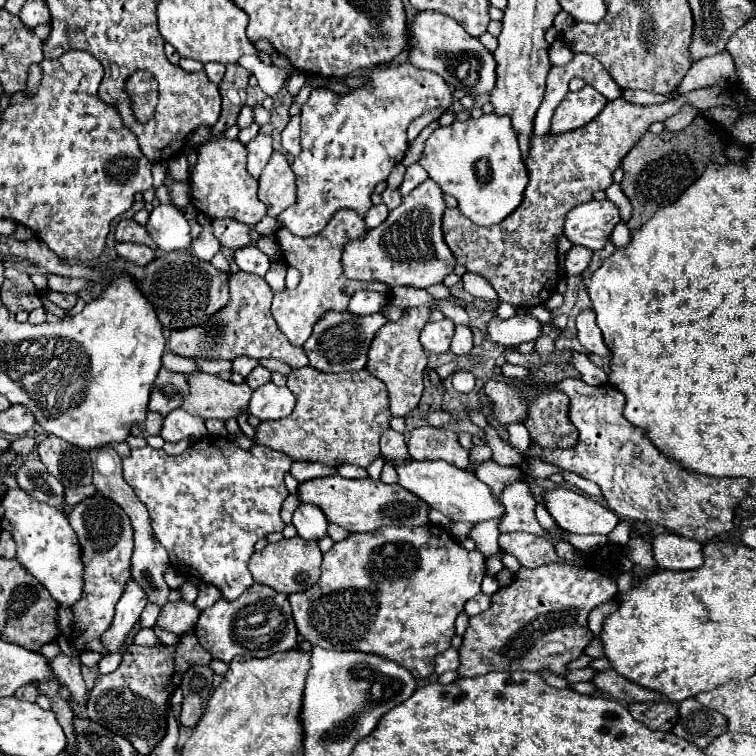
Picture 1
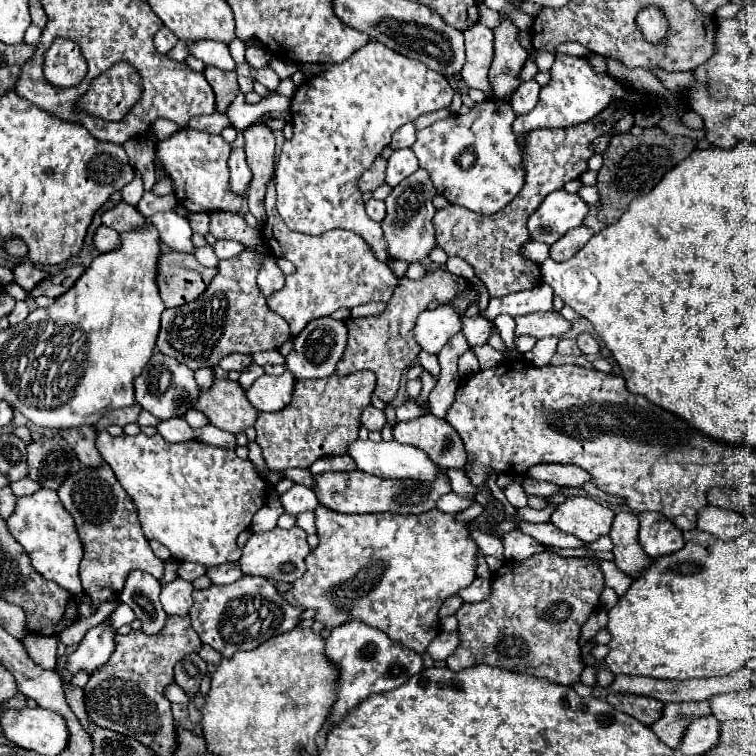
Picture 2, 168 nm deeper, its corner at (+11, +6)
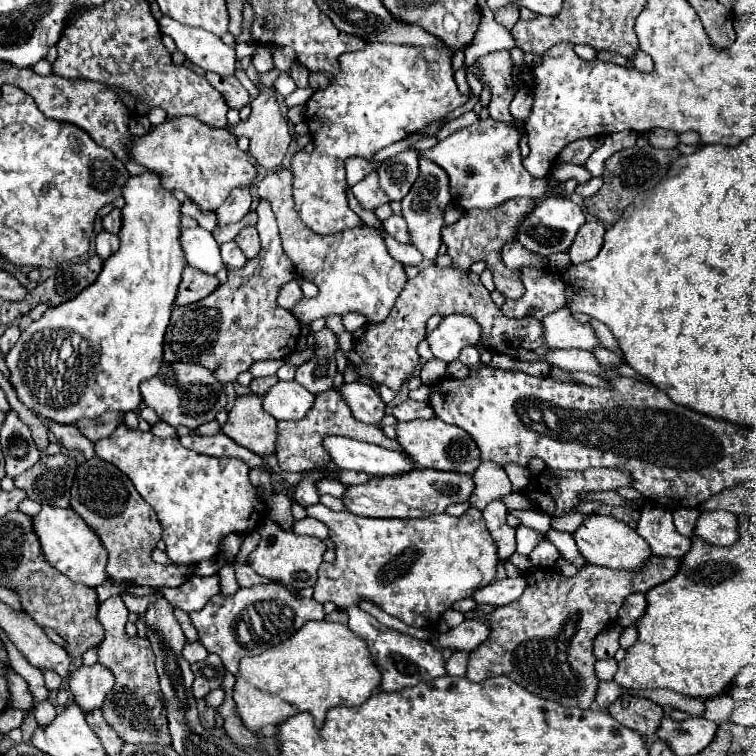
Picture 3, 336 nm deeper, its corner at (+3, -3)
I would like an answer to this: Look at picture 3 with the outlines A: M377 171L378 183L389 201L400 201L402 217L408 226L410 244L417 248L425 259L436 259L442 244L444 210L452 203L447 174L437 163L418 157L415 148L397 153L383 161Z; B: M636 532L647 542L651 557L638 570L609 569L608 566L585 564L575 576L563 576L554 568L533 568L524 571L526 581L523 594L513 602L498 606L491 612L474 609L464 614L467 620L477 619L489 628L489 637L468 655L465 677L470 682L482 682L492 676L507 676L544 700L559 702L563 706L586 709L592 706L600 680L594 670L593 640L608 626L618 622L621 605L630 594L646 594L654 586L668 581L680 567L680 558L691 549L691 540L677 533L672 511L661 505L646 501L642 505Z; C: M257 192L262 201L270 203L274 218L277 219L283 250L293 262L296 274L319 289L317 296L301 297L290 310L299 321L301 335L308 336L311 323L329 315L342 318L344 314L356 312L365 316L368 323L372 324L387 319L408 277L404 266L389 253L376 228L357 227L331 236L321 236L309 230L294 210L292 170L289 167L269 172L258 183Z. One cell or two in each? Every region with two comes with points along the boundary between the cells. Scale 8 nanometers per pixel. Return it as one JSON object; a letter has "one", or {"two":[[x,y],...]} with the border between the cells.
{"A":{"two":[[419,157],[417,177],[406,194],[399,200]]},"B":{"two":[[651,555],[670,556],[679,559]]},"C":"one"}

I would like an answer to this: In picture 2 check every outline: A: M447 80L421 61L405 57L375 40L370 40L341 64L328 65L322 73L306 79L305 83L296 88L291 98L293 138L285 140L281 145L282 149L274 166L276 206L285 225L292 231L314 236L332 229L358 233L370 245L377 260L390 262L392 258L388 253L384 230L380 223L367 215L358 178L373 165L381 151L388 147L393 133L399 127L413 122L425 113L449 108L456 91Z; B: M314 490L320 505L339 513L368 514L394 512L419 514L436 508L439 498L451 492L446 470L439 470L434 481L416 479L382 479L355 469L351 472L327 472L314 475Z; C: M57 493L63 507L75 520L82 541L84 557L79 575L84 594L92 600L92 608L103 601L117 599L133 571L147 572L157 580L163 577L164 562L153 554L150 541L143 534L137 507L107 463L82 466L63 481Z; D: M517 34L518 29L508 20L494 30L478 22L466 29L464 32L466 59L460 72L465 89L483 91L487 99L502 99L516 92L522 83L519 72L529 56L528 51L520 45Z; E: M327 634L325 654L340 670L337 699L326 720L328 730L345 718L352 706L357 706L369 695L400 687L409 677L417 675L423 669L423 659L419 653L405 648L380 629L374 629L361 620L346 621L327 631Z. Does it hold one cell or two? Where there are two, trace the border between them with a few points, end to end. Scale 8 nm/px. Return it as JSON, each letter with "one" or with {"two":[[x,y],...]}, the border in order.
{"A":"one","B":"one","C":"one","D":{"two":[[494,30],[493,57],[488,68],[488,80],[495,97]]},"E":"one"}

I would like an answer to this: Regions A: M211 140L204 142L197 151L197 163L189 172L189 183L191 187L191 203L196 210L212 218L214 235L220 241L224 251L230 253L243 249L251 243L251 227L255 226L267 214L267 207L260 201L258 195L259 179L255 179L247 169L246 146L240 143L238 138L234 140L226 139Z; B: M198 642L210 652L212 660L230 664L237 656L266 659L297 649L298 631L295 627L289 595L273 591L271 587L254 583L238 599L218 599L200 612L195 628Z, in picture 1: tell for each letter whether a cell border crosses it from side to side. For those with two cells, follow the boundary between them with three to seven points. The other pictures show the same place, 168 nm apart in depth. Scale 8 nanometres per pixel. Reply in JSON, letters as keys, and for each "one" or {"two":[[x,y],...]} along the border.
{"A":{"two":[[212,220],[215,217],[236,218],[251,226]]},"B":"one"}

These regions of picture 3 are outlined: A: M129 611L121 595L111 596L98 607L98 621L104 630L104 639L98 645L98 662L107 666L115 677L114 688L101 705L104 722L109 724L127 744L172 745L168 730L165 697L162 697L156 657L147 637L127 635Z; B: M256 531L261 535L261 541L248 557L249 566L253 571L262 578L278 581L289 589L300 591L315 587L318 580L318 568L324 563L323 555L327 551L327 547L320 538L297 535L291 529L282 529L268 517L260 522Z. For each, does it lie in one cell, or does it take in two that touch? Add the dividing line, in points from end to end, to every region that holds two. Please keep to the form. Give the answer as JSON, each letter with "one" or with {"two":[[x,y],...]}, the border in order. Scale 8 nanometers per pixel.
{"A":"one","B":"one"}

